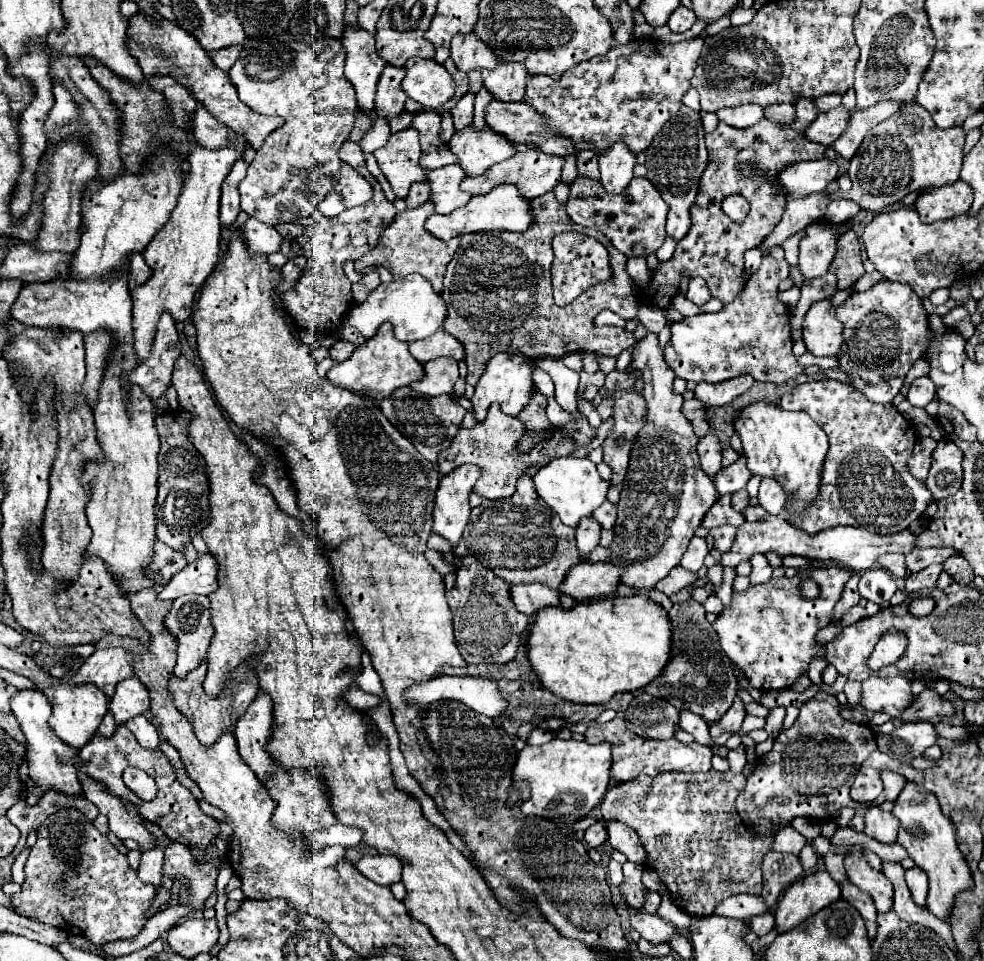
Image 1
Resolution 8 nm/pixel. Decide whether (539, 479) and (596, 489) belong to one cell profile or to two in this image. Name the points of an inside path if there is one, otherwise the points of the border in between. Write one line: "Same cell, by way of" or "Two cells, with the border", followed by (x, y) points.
Same cell, by way of (563, 489)

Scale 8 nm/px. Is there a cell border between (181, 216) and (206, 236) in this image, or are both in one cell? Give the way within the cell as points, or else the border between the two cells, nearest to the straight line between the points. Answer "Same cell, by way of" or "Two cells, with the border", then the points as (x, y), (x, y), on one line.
Same cell, by way of (191, 230)

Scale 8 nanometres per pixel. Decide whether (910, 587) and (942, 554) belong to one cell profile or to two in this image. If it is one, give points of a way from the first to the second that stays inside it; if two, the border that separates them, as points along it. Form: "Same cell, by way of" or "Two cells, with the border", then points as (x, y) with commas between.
Two cells, with the border (907, 576), (913, 575), (914, 573), (918, 573), (918, 571), (926, 569), (926, 567), (929, 567), (931, 564), (942, 564)

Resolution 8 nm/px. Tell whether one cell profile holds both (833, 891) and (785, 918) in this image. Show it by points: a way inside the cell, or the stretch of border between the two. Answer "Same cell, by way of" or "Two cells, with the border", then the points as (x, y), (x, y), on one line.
Same cell, by way of (798, 906), (783, 913)

